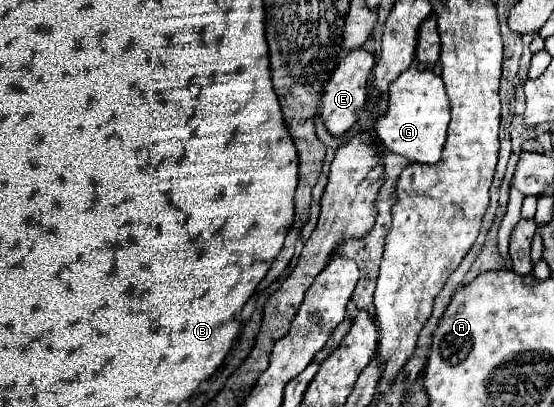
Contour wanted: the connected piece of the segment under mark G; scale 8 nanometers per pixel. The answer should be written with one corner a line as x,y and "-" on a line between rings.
407,68
391,82
387,110
375,118
375,134
389,152
409,162
435,164
441,158
449,126
449,98
441,76
431,70

